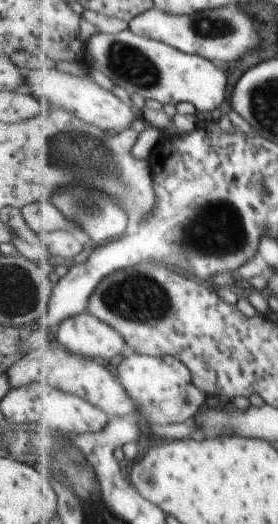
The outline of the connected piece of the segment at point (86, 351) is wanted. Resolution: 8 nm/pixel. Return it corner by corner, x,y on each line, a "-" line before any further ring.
87,310
63,320
49,340
79,355
106,360
120,356
127,345
126,337
118,329

